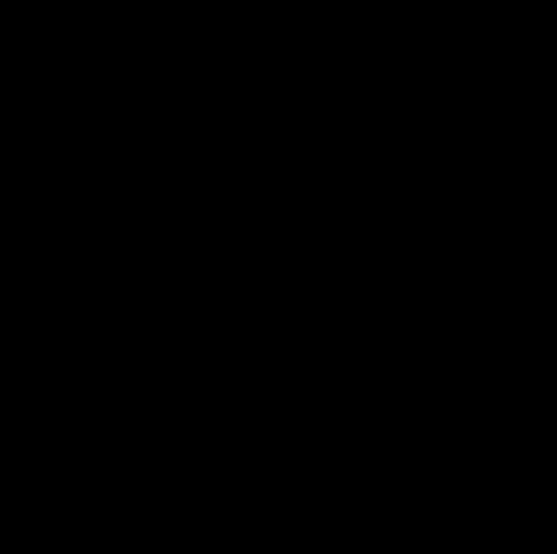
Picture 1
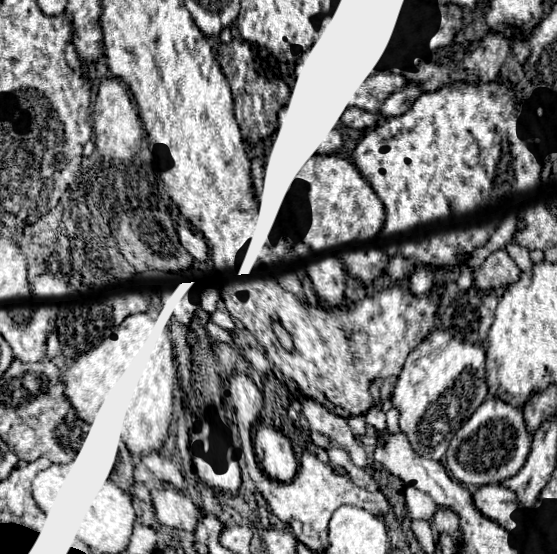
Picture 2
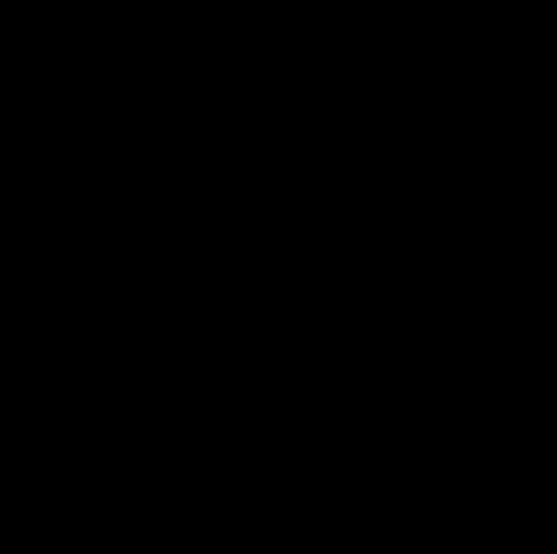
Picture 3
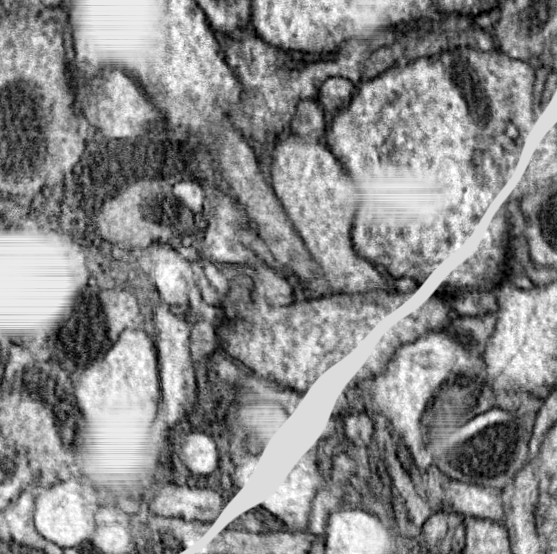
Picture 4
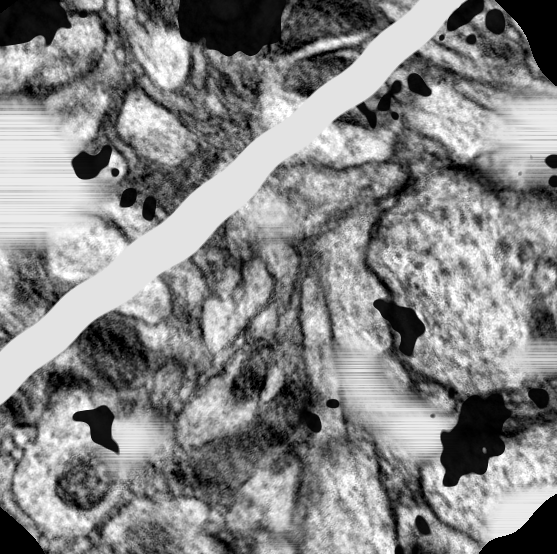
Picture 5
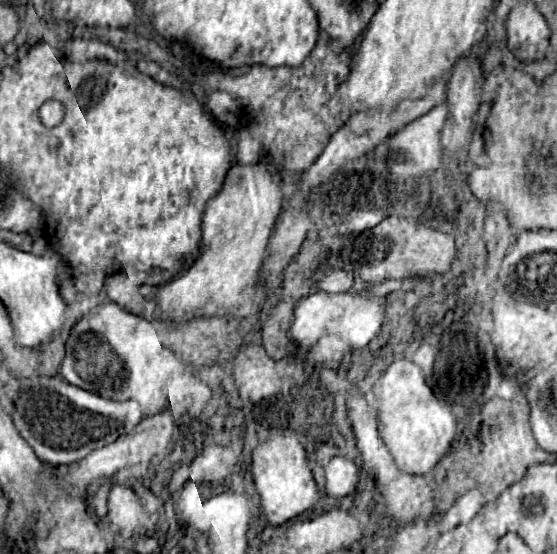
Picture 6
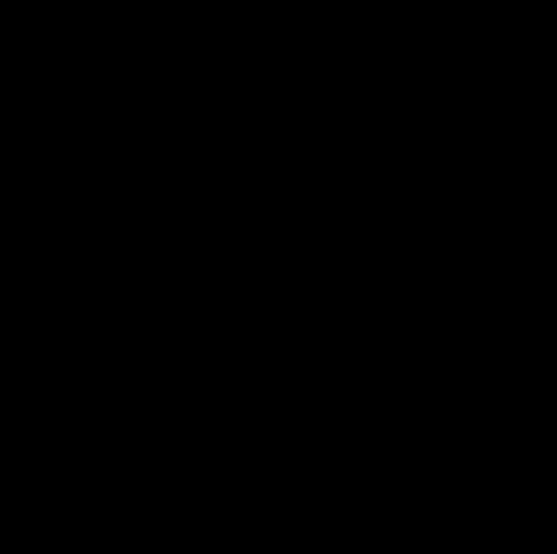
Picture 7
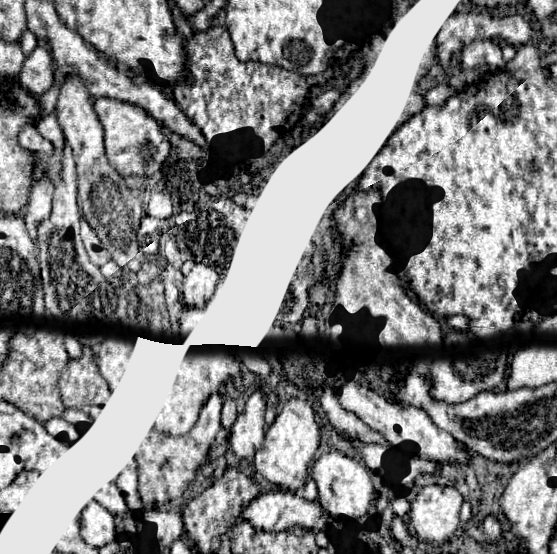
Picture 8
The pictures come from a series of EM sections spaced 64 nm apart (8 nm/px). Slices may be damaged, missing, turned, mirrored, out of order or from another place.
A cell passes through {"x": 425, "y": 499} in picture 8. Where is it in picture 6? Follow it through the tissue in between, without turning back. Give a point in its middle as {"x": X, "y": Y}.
{"x": 124, "y": 511}

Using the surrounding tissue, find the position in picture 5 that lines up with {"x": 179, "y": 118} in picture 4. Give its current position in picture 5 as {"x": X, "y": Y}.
{"x": 309, "y": 447}

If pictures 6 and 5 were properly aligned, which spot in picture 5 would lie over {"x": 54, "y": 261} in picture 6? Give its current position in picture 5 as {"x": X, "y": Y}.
{"x": 463, "y": 160}

